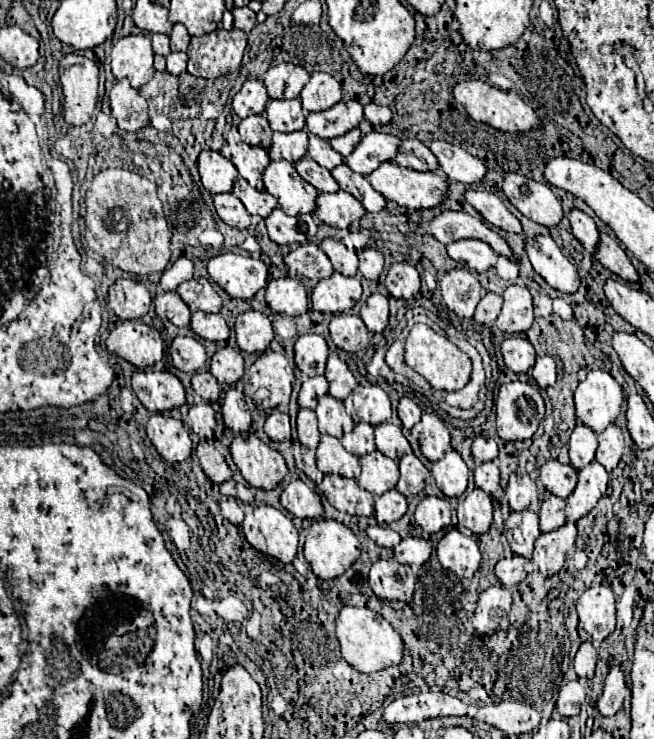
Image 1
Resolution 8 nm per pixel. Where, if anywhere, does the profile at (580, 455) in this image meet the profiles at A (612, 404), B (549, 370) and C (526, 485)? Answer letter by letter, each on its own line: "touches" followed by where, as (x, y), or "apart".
A: touches (587, 426)
B: apart
C: apart

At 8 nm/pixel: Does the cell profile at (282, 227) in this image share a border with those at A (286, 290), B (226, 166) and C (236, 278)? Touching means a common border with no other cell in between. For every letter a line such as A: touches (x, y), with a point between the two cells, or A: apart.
A: apart
B: apart
C: apart

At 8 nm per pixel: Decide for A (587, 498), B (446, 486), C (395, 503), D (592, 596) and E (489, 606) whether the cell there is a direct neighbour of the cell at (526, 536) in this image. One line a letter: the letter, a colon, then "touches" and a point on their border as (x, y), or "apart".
A: apart
B: apart
C: apart
D: apart
E: apart

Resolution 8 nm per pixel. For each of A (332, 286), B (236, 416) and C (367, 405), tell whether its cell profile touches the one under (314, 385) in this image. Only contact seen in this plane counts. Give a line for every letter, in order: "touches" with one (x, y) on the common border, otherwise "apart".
A: apart
B: apart
C: apart

